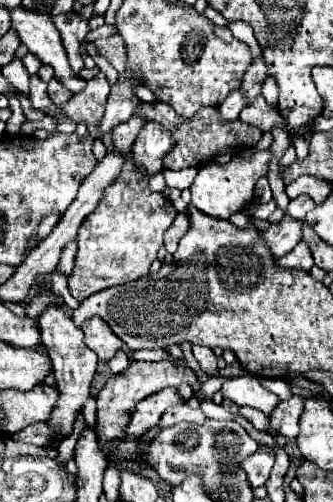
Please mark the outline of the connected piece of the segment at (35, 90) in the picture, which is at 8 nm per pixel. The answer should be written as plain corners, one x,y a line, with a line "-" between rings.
31,76
29,82
29,98
31,98
31,106
43,114
47,114
49,108
55,108
55,104
49,102
47,98
47,90
43,86
43,80
39,80
39,76

